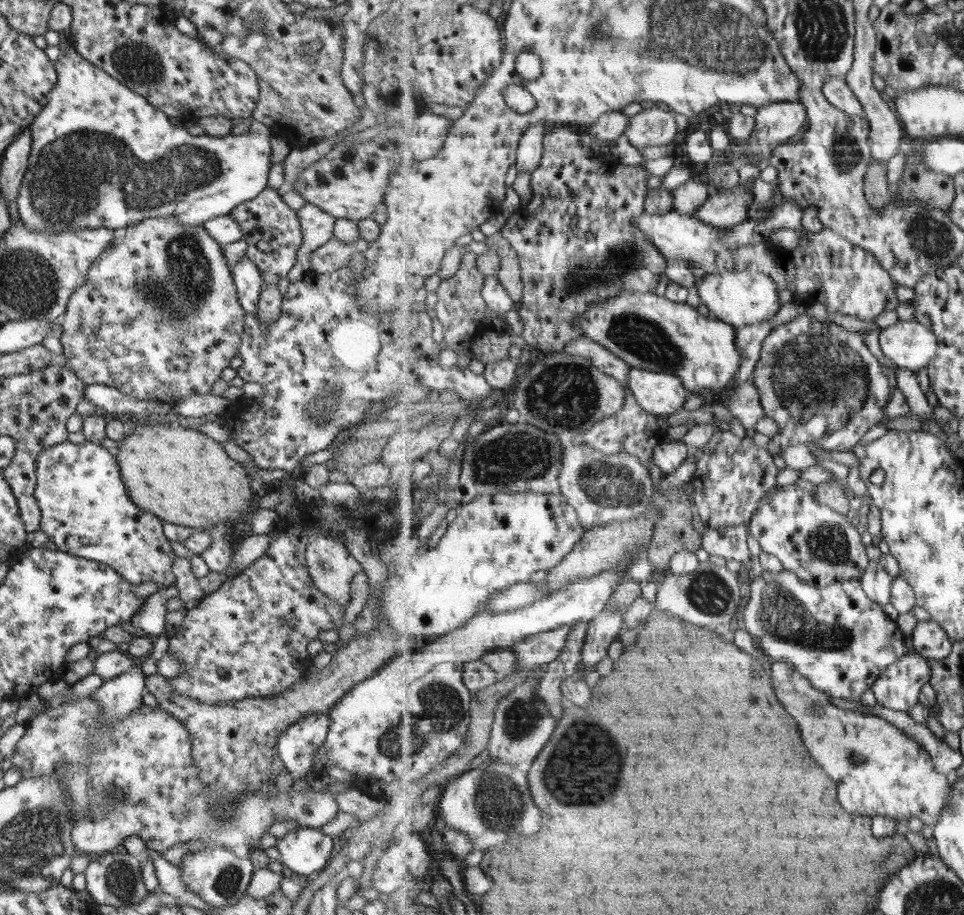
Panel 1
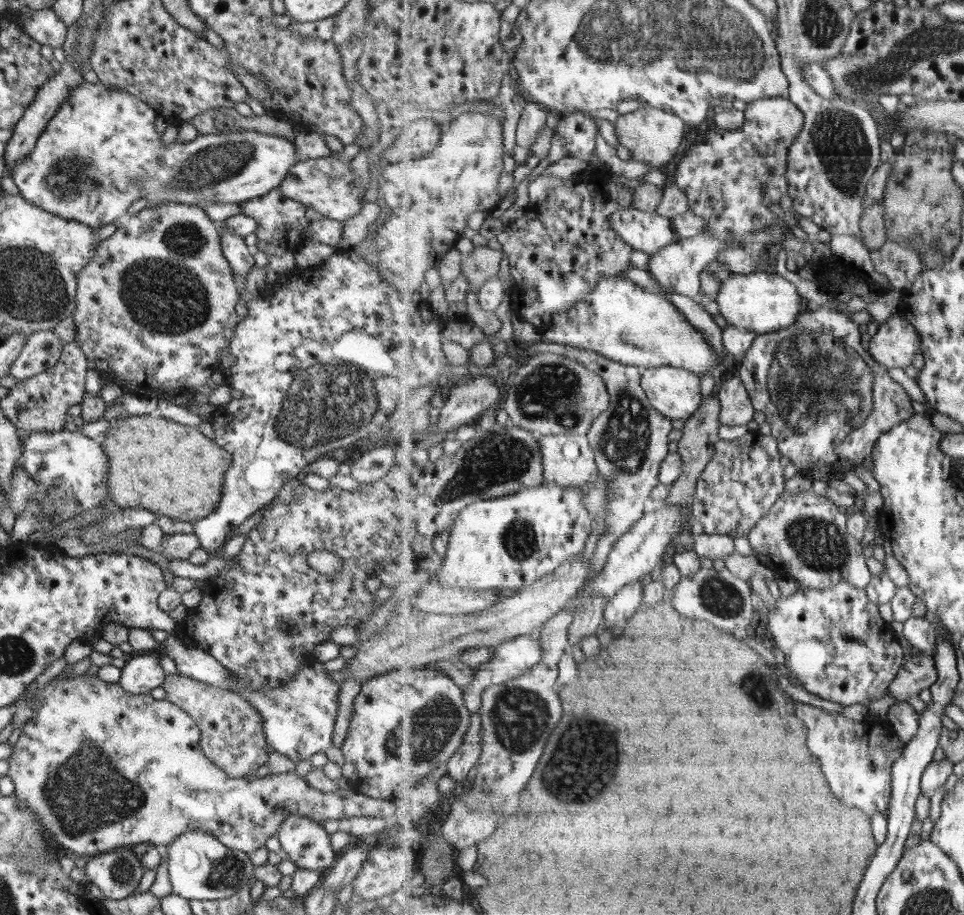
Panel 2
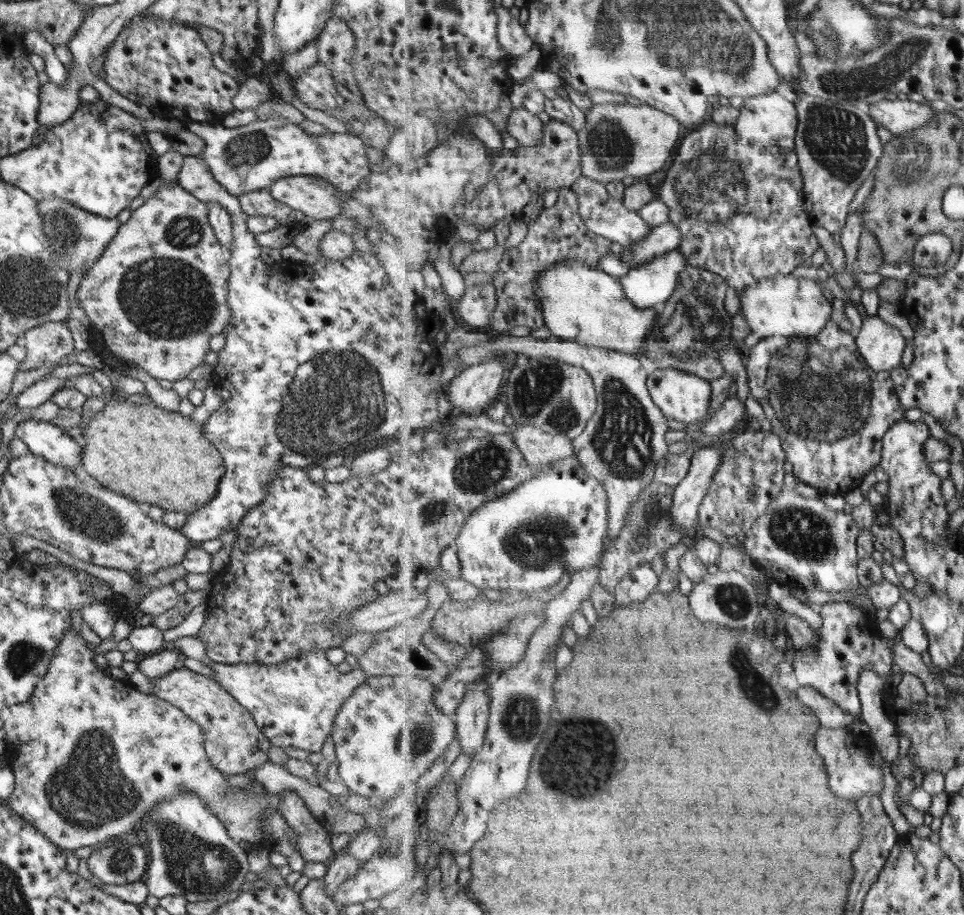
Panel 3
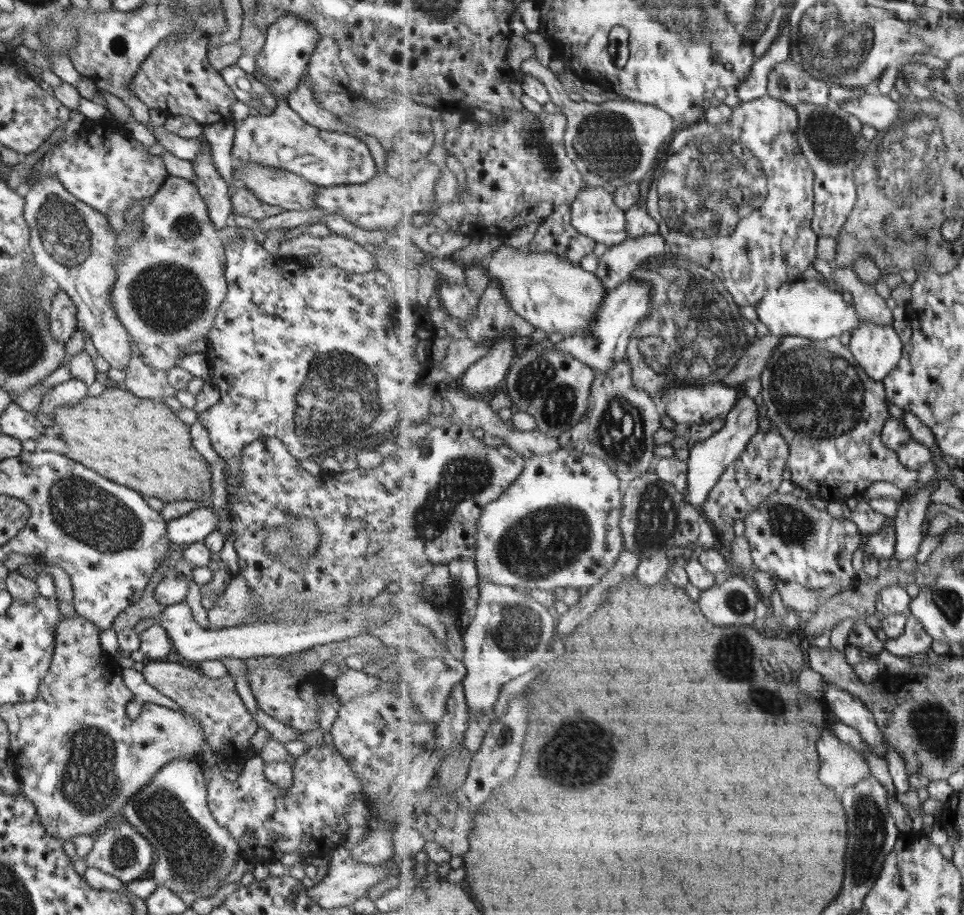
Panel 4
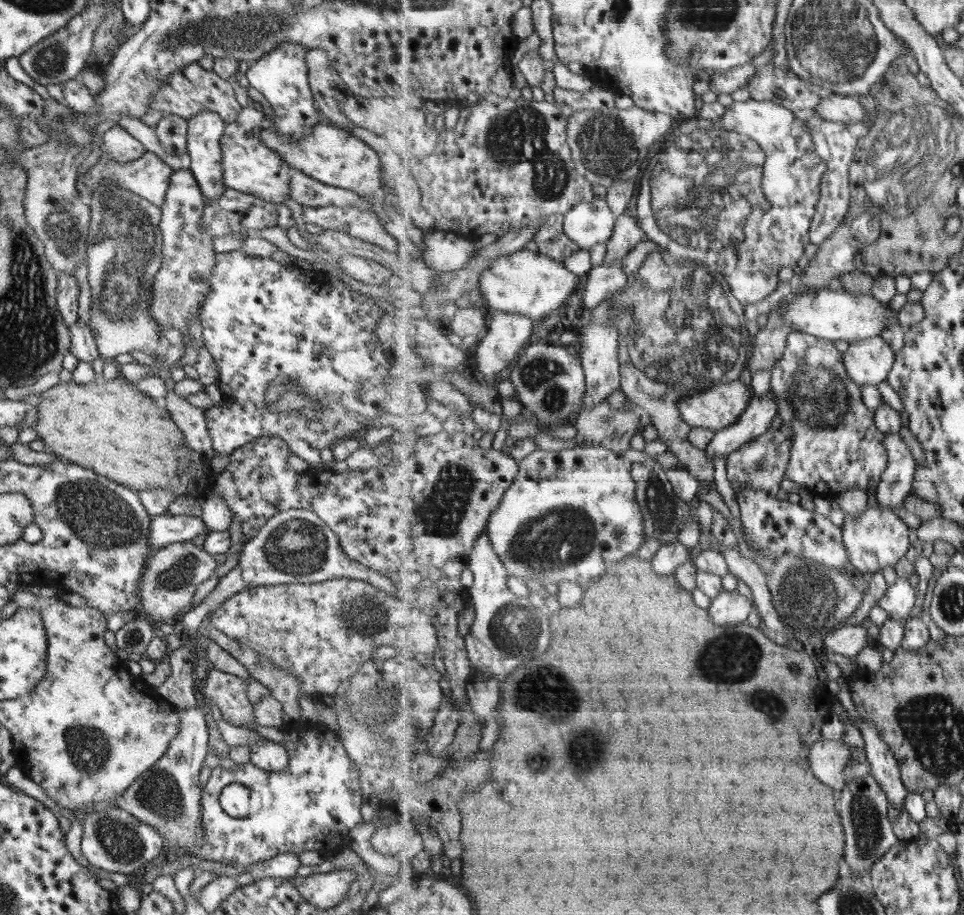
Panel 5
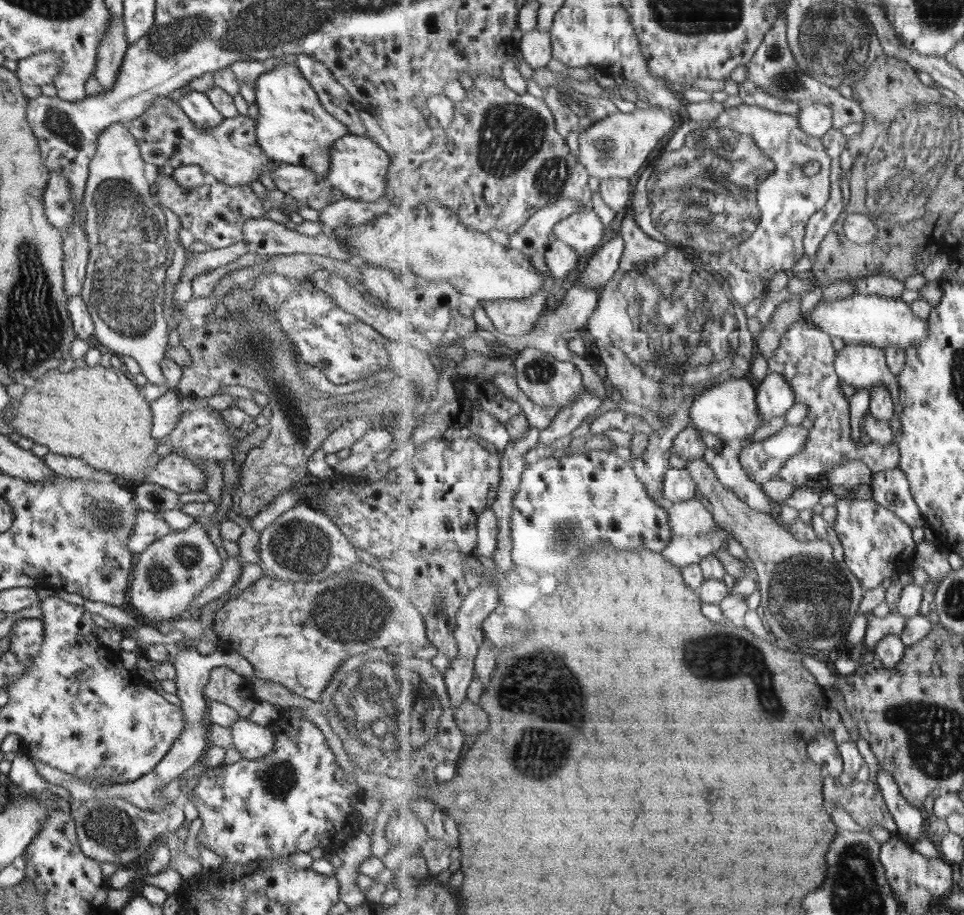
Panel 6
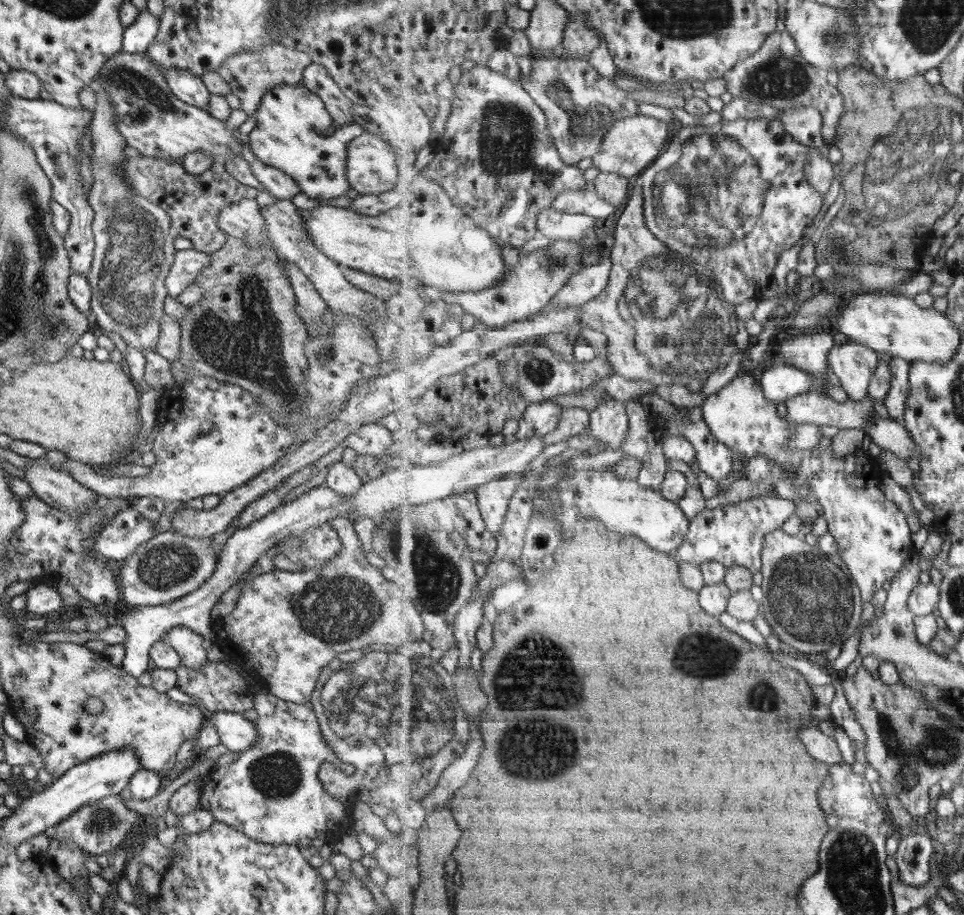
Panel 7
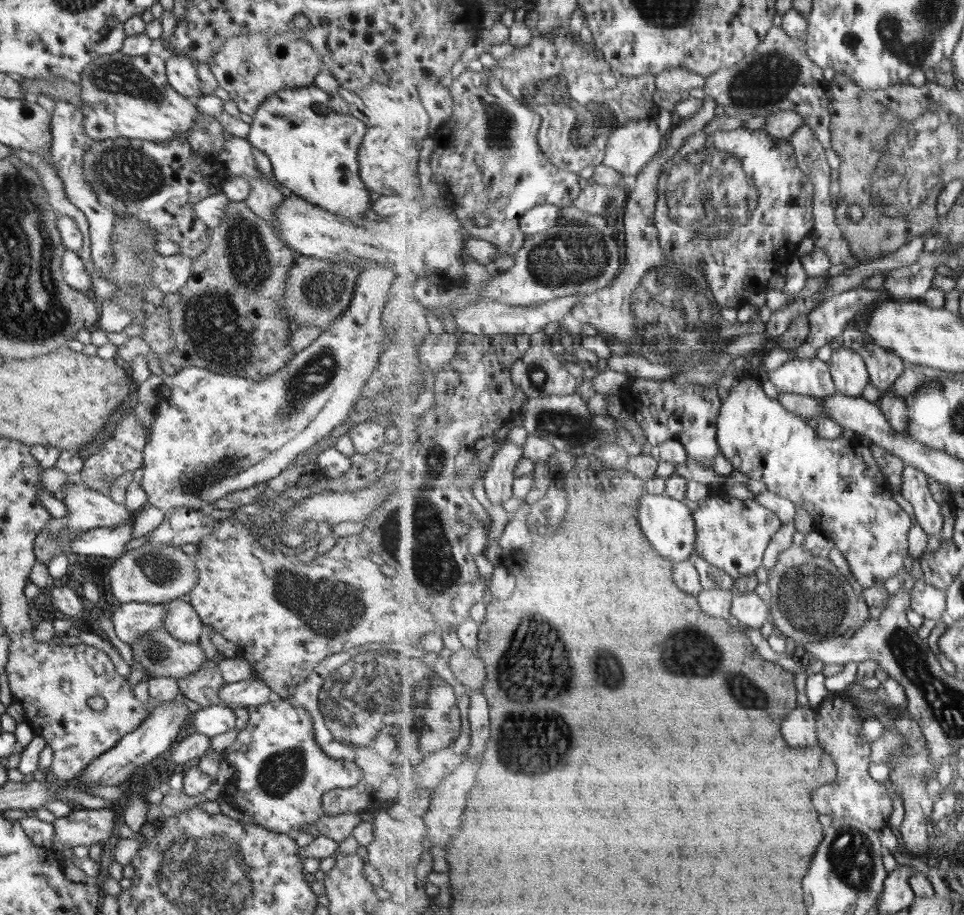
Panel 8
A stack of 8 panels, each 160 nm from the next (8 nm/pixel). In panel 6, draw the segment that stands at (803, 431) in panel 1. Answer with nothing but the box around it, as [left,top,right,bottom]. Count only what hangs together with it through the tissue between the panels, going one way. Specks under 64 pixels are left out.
[768,319,902,488]

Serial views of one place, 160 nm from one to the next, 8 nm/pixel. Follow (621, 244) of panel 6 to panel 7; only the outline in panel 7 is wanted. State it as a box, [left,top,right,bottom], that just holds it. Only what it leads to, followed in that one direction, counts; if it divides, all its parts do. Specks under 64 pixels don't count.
[547,254,613,310]

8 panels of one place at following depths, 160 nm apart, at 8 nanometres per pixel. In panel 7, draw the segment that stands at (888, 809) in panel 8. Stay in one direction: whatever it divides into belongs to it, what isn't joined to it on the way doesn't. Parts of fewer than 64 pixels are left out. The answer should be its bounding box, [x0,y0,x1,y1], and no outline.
[817,762,885,824]

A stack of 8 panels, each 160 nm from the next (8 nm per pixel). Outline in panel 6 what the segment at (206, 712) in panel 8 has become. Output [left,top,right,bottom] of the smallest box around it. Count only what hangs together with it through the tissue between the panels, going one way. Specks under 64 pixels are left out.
[229,718,274,758]

